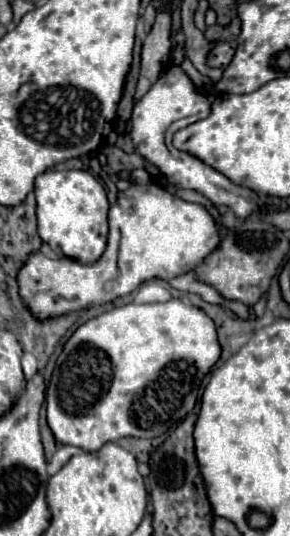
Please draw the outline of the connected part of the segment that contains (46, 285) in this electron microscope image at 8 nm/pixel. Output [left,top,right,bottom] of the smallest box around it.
[16,184,220,320]

